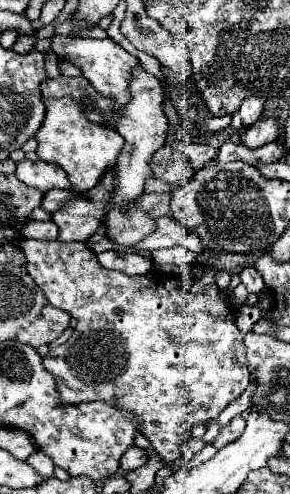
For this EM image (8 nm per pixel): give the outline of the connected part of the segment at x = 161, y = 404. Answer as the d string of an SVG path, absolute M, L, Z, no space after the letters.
M22 240L20 248L26 256L26 268L28 274L34 278L34 282L44 290L48 302L64 312L68 312L70 316L74 316L78 320L74 334L70 336L68 342L64 342L62 346L52 348L46 356L44 356L44 368L50 370L50 374L56 380L58 392L60 392L60 402L64 406L70 404L82 404L82 402L108 402L114 404L116 408L122 408L130 414L134 414L140 420L140 432L150 440L152 448L166 460L166 462L176 462L182 456L182 442L186 442L186 438L190 436L190 430L196 424L206 424L208 420L212 420L214 416L218 416L232 400L236 400L248 386L250 382L250 370L246 368L246 346L242 342L244 334L236 328L234 320L236 314L232 308L226 306L226 302L220 298L220 288L214 284L214 268L204 264L206 270L200 278L192 278L188 272L184 274L156 274L128 276L122 272L114 272L114 270L106 270L98 264L96 254L90 252L90 248L84 242L74 242L74 244L62 244L62 242L42 242L42 240Z

